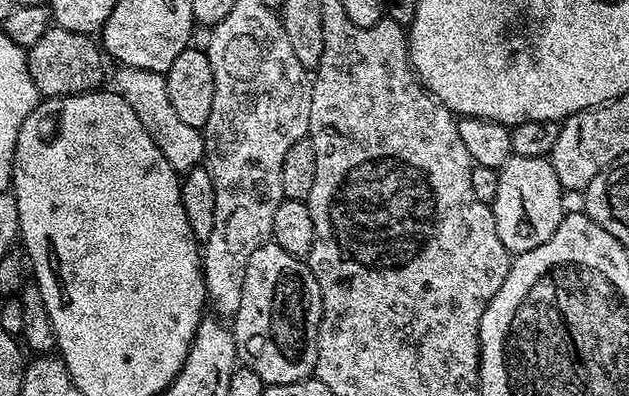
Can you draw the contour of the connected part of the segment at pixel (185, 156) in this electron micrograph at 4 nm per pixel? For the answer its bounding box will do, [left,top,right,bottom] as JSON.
[114,66,205,172]

